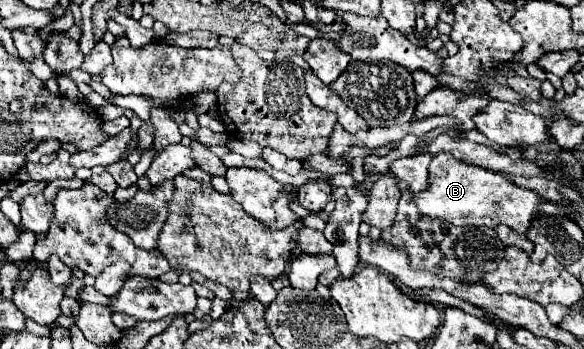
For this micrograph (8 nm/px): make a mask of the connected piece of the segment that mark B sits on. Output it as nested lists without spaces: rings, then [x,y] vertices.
[[[439,152],[437,156],[433,156],[433,162],[429,166],[429,188],[425,192],[415,194],[415,202],[421,214],[447,220],[455,226],[495,228],[499,224],[505,224],[511,230],[525,234],[533,224],[535,216],[539,214],[537,206],[549,200],[541,200],[541,196],[535,190],[515,186],[501,174],[461,162],[449,152]]]

